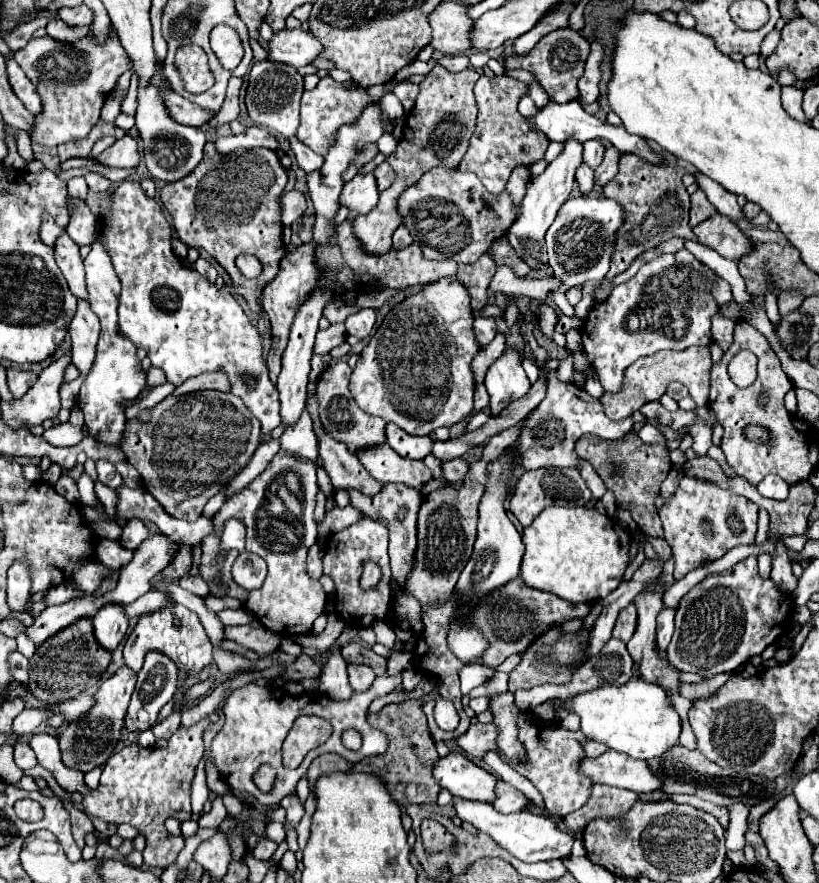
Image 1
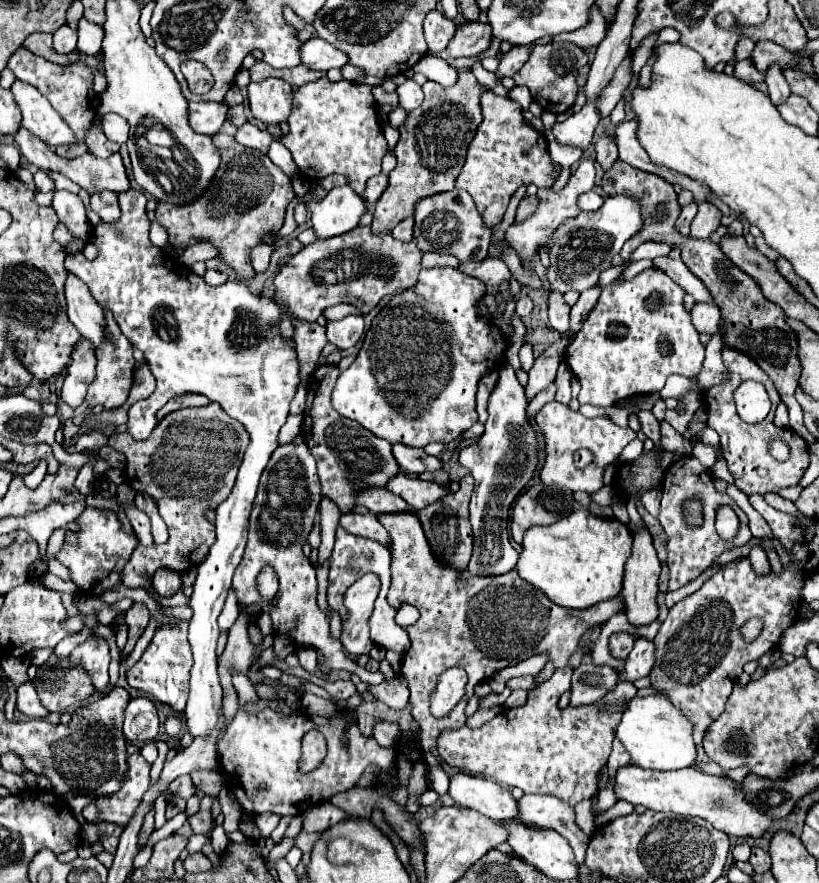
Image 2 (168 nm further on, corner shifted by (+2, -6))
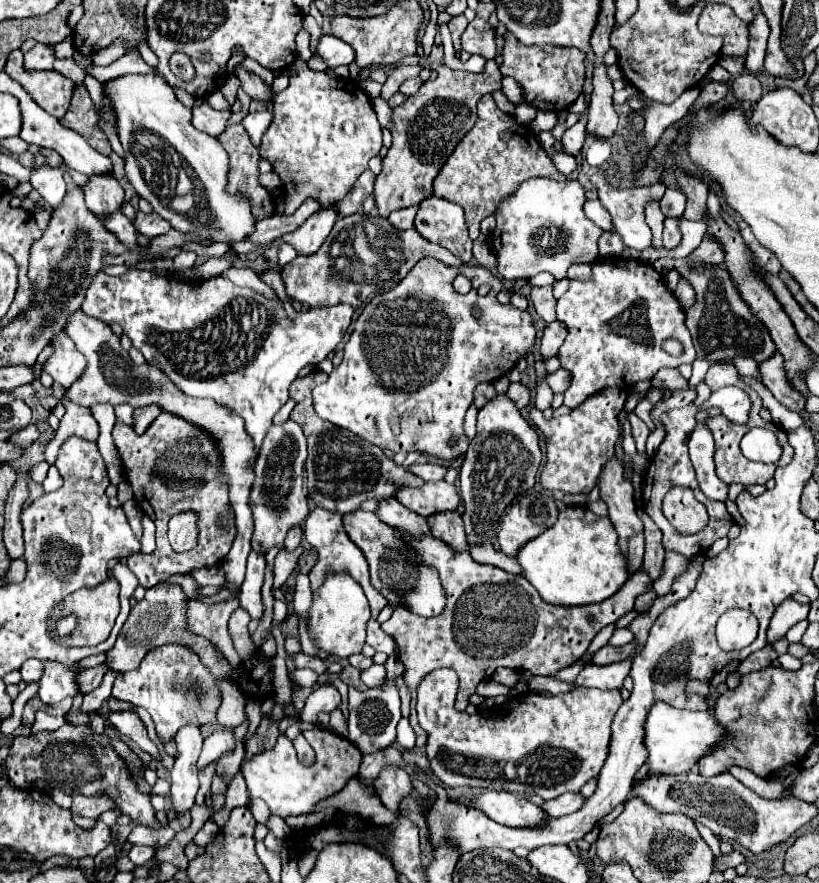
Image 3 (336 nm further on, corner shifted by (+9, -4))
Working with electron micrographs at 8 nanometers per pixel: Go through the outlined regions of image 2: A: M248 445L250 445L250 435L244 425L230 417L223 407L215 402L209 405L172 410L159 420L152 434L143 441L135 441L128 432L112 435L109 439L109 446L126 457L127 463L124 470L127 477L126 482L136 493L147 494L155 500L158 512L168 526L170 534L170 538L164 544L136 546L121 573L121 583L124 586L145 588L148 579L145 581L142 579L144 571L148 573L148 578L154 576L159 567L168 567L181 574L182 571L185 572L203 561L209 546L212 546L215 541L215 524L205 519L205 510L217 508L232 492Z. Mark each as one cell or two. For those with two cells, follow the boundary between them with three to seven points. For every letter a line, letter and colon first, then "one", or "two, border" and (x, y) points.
A: one

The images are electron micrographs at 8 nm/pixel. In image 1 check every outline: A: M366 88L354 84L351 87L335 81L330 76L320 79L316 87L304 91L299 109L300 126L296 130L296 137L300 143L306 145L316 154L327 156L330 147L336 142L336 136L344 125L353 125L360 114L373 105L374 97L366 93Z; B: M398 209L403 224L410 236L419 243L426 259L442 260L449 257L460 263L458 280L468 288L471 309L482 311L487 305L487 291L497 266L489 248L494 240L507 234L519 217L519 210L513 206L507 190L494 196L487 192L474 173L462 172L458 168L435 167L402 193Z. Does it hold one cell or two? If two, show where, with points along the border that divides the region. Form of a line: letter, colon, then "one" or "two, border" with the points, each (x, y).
A: one
B: two, border (488, 252), (483, 253), (474, 262), (460, 263)

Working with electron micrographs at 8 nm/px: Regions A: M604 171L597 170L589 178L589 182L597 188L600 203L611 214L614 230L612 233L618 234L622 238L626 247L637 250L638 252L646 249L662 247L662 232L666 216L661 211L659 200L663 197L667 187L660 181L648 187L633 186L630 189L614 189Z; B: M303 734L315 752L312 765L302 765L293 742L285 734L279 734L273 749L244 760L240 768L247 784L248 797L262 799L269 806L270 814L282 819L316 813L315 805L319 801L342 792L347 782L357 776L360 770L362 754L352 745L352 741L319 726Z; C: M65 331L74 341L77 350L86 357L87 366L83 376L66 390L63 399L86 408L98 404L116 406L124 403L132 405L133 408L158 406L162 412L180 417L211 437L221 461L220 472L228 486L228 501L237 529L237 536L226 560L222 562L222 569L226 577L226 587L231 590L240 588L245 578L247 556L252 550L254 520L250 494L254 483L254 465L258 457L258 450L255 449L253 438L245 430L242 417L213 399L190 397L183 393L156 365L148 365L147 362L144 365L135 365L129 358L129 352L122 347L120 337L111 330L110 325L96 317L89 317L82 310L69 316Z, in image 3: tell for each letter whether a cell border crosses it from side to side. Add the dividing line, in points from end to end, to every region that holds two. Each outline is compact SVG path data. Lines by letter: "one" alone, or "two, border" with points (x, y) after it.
A: two, border (658, 200), (650, 199), (644, 205), (643, 211), (645, 222), (652, 235), (652, 246)
B: one
C: one

